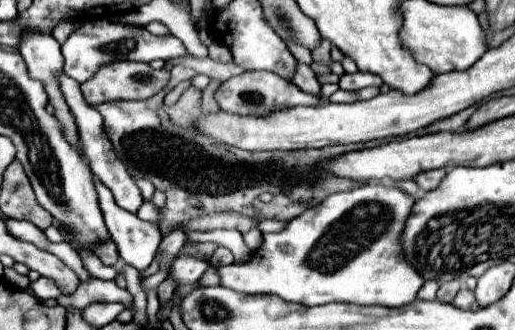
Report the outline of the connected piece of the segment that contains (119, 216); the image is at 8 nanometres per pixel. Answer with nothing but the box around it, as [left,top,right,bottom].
[96,181,162,273]

